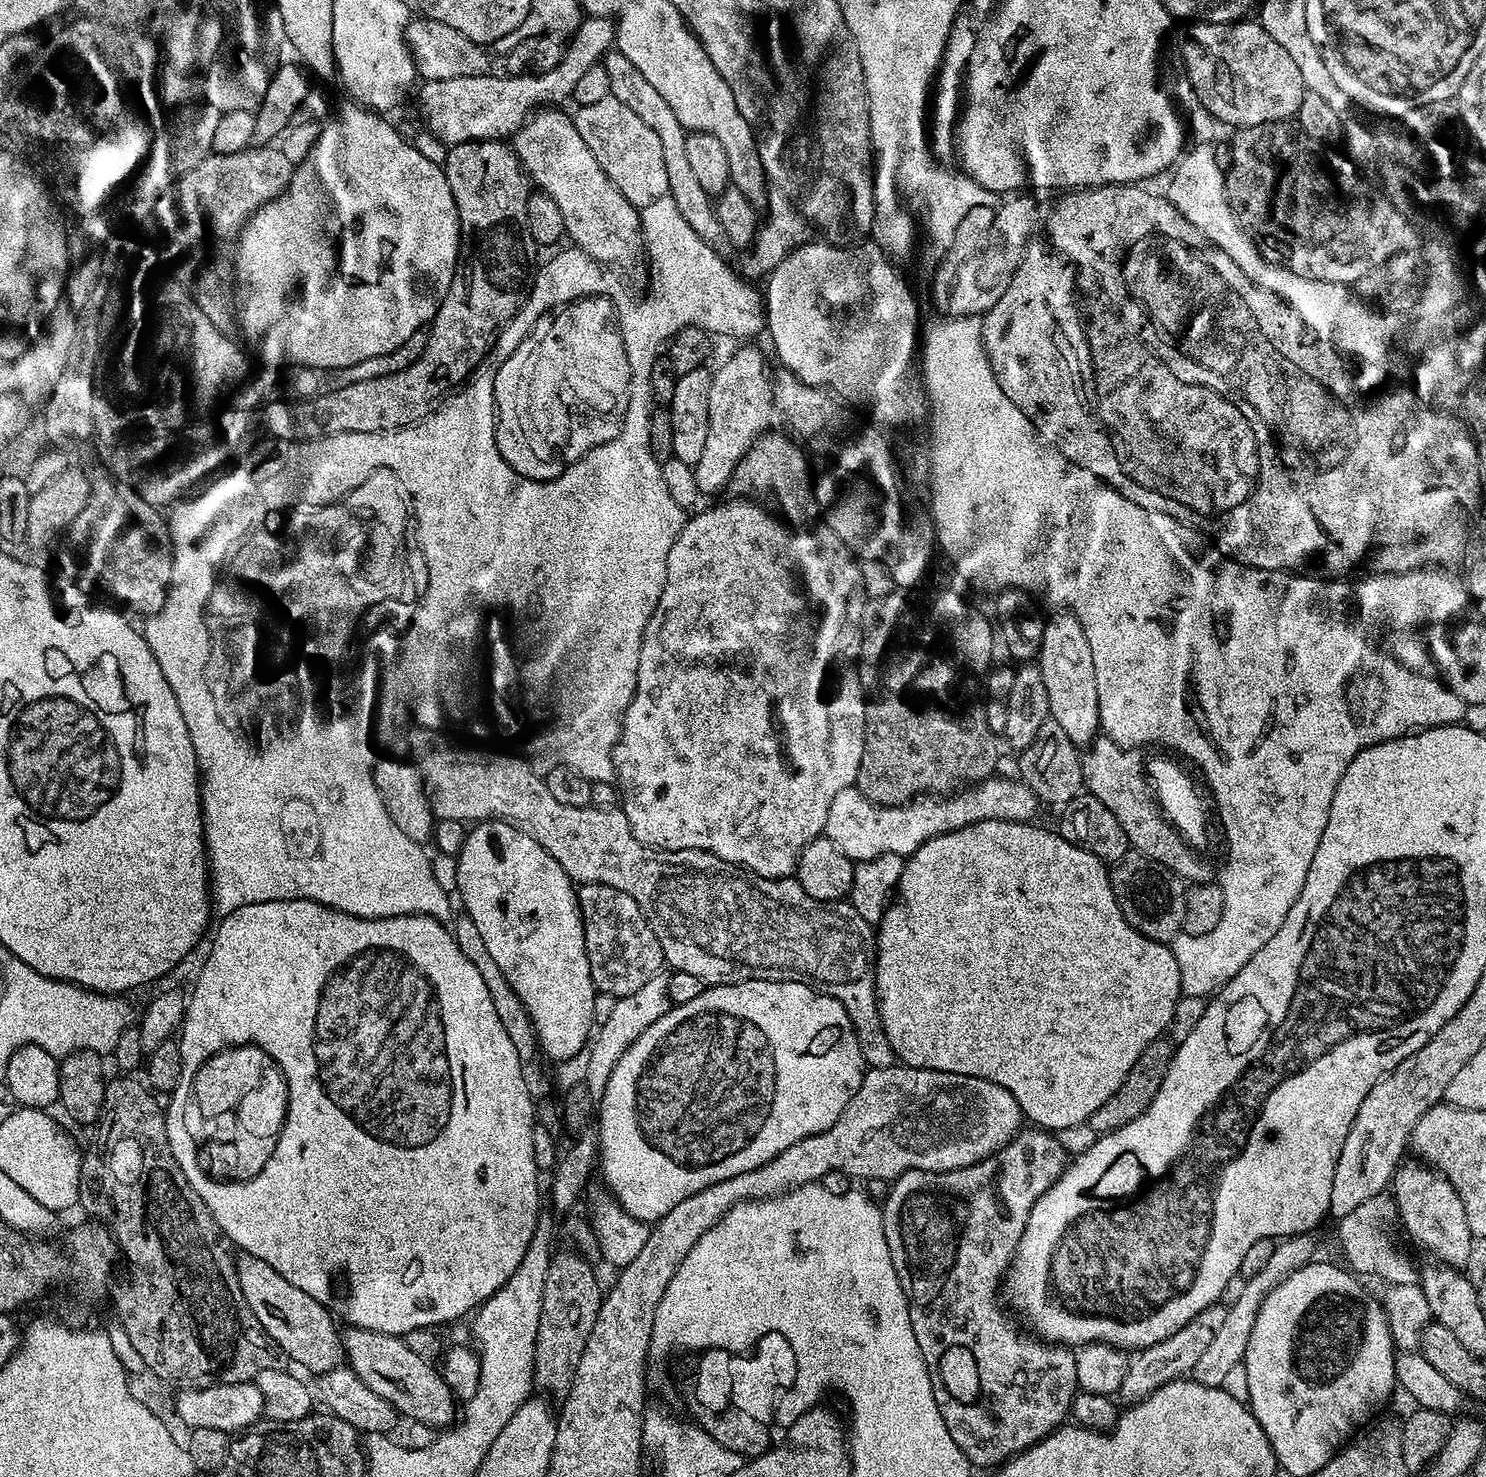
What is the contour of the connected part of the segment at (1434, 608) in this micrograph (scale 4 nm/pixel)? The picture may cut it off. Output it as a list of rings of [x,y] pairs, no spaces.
[[[1425,566],[1415,568],[1409,572],[1377,572],[1365,575],[1365,580],[1356,584],[1356,612],[1364,620],[1377,620],[1380,624],[1393,624],[1396,630],[1412,630],[1417,626],[1431,626],[1433,624],[1447,625],[1448,620],[1460,616],[1464,607],[1469,607],[1470,597],[1465,585],[1459,579],[1451,576],[1451,571],[1440,566]]]

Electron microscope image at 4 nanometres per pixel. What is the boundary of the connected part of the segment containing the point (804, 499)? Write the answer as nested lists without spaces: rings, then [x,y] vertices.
[[[773,430],[764,433],[759,440],[755,440],[747,454],[738,462],[736,473],[732,475],[730,481],[730,488],[731,491],[736,491],[733,493],[740,498],[764,498],[760,496],[769,496],[770,499],[776,500],[777,506],[775,505],[775,507],[781,513],[786,512],[796,518],[802,515],[808,507],[813,507],[814,484],[810,476],[808,480],[808,460],[804,457],[806,455],[805,449],[791,435],[788,436],[783,436],[780,430]]]

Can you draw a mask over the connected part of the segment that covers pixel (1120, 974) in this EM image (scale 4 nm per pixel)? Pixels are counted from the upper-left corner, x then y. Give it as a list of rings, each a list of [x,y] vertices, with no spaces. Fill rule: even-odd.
[[[1009,820],[974,822],[953,832],[930,838],[925,844],[918,846],[916,852],[913,852],[911,856],[905,859],[904,869],[900,875],[898,895],[895,897],[894,902],[889,903],[888,908],[884,911],[884,916],[875,929],[876,1001],[878,1002],[878,1010],[882,1018],[882,1030],[886,1030],[886,1038],[890,1038],[890,1046],[901,1065],[909,1068],[929,1068],[939,1072],[966,1074],[974,1078],[982,1078],[986,1082],[994,1082],[1006,1090],[1010,1090],[1010,1094],[1014,1094],[1014,1102],[1018,1102],[1025,1121],[1031,1122],[1041,1130],[1061,1130],[1078,1126],[1079,1124],[1086,1124],[1090,1114],[1094,1114],[1094,1110],[1098,1110],[1098,1106],[1102,1106],[1102,1102],[1107,1102],[1110,1098],[1114,1098],[1118,1086],[1122,1086],[1122,1082],[1126,1082],[1134,1062],[1138,1062],[1138,1058],[1144,1053],[1146,1046],[1150,1046],[1150,1042],[1161,1039],[1169,1031],[1169,1024],[1171,1019],[1174,1018],[1175,1006],[1177,1006],[1182,997],[1182,993],[1180,991],[1178,961],[1174,958],[1171,947],[1167,943],[1146,938],[1141,932],[1134,930],[1134,926],[1130,926],[1130,922],[1126,922],[1126,918],[1114,898],[1112,877],[1104,861],[1097,858],[1094,854],[1090,854],[1085,848],[1080,848],[1077,844],[1072,844],[1066,838],[1062,838],[1059,831],[1052,829],[1051,832],[1050,829],[1039,828],[1038,825],[1039,823],[1036,822],[1010,822]]]

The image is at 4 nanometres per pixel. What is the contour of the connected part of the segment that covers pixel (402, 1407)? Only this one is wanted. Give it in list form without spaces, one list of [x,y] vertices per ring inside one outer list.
[[[355,1326],[345,1327],[342,1339],[347,1367],[358,1374],[358,1378],[362,1378],[374,1394],[386,1398],[401,1417],[409,1416],[435,1430],[446,1429],[457,1419],[458,1401],[444,1380],[441,1369],[435,1363],[418,1358],[418,1354],[406,1346],[404,1339]]]

